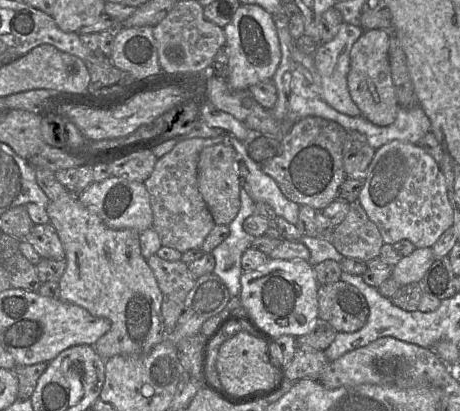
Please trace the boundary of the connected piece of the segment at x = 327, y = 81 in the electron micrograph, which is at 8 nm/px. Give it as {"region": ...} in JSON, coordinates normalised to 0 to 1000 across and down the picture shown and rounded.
{"region":[[[746,56],[733,85],[693,109],[683,129],[683,156],[698,187],[702,243],[737,275],[761,285],[787,282],[761,234],[754,182],[765,112],[789,78],[785,66]]]}

